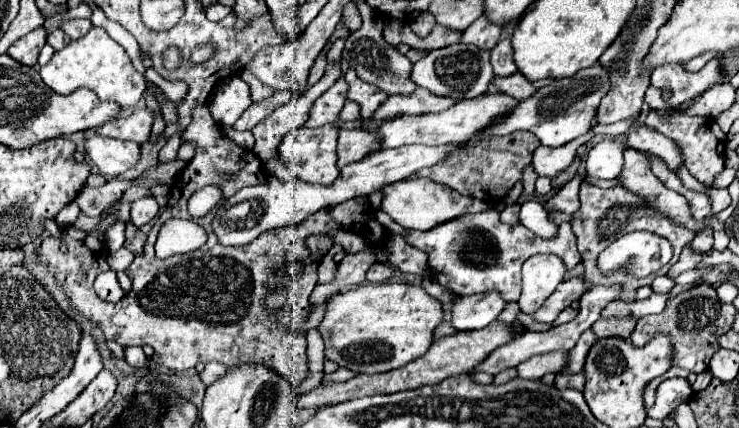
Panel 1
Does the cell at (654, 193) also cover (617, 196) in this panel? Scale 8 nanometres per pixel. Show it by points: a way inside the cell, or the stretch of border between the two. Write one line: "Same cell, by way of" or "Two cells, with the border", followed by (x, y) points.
Two cells, with the border (620, 183), (633, 191), (633, 193), (644, 197), (645, 203), (648, 206), (658, 209), (661, 213), (667, 214), (672, 220), (690, 227), (697, 233)

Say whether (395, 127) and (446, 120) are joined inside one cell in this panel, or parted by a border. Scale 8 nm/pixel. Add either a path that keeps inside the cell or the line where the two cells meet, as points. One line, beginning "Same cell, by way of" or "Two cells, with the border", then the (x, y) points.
Same cell, by way of (420, 122)

